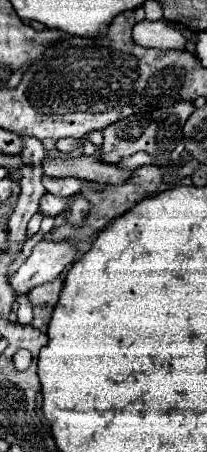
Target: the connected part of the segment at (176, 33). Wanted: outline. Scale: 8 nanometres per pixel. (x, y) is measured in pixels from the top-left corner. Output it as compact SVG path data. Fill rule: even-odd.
M165 19L159 21L139 21L133 27L133 37L143 47L157 47L157 49L185 49L185 37L181 31L167 23Z

